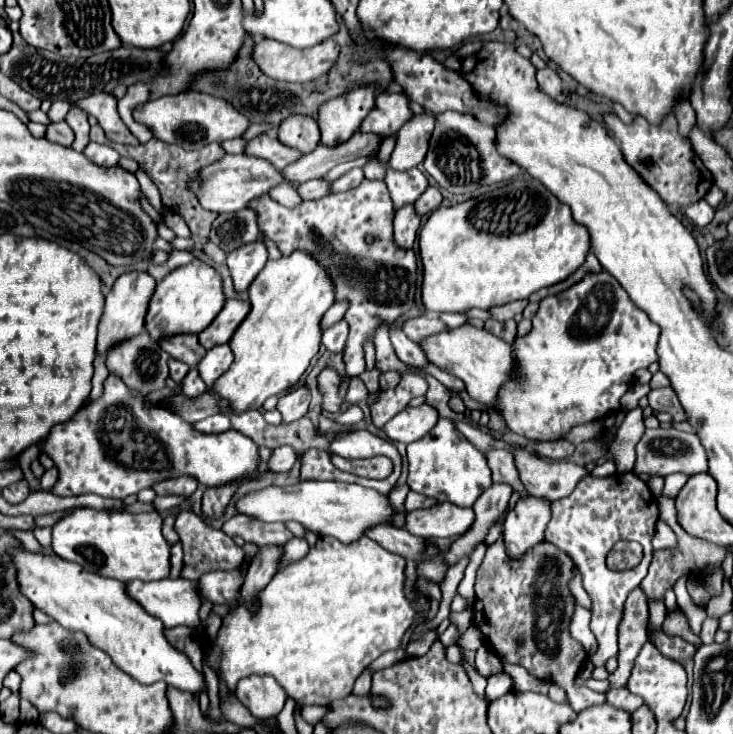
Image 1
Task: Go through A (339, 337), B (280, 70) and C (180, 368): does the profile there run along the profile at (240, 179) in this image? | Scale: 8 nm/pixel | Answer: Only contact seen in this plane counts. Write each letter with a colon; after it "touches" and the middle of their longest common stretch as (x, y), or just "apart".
A: apart
B: apart
C: apart

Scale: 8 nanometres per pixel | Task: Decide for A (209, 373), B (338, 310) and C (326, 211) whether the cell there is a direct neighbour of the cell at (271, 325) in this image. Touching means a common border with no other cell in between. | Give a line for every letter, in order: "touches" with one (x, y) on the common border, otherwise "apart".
A: touches (227, 368)
B: touches (322, 317)
C: touches (320, 266)

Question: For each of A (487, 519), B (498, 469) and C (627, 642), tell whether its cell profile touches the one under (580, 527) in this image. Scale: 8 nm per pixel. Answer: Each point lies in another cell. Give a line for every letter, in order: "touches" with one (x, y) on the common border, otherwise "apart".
A: apart
B: apart
C: touches (620, 620)

